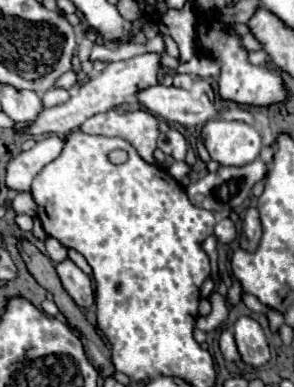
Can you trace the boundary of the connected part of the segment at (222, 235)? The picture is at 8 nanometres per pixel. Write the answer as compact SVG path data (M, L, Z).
M228 217L220 219L214 227L214 235L216 235L218 243L232 243L236 239L236 227Z

